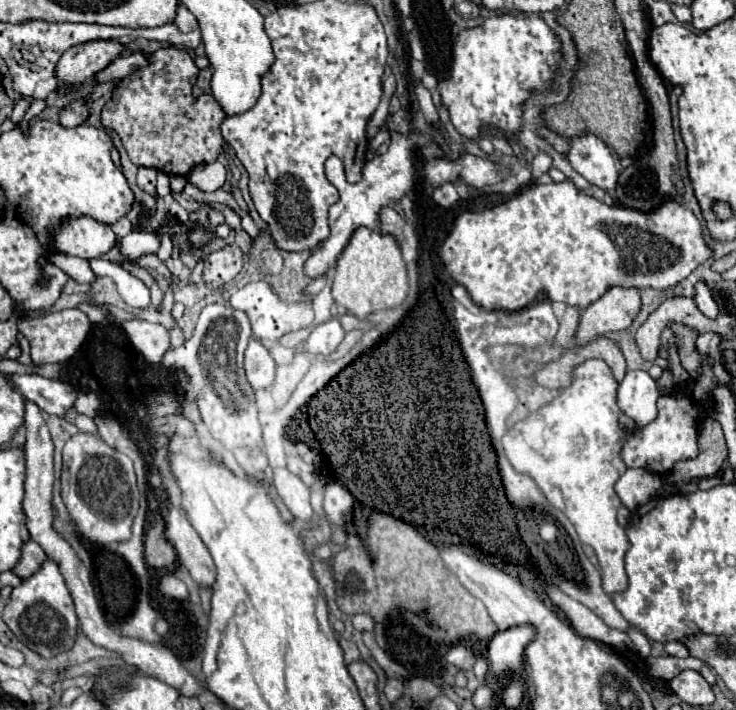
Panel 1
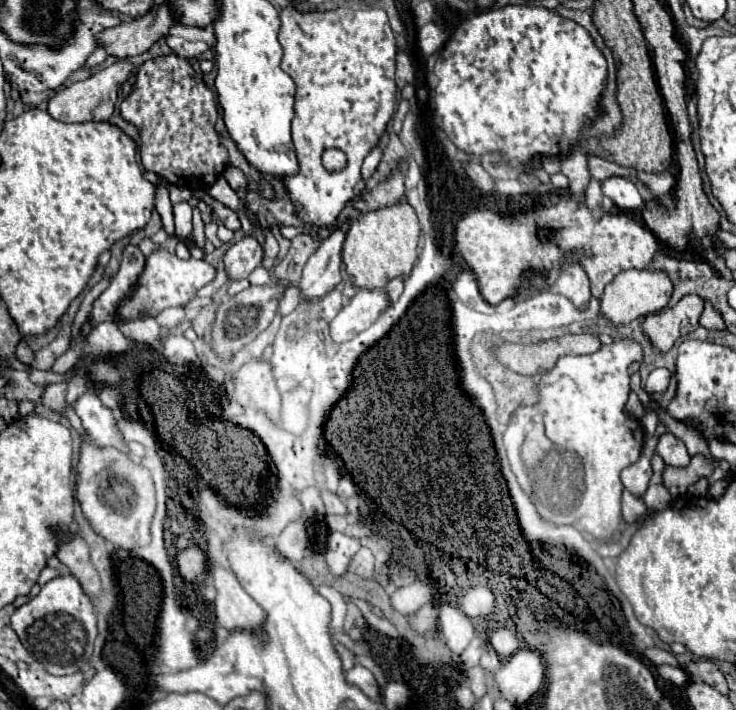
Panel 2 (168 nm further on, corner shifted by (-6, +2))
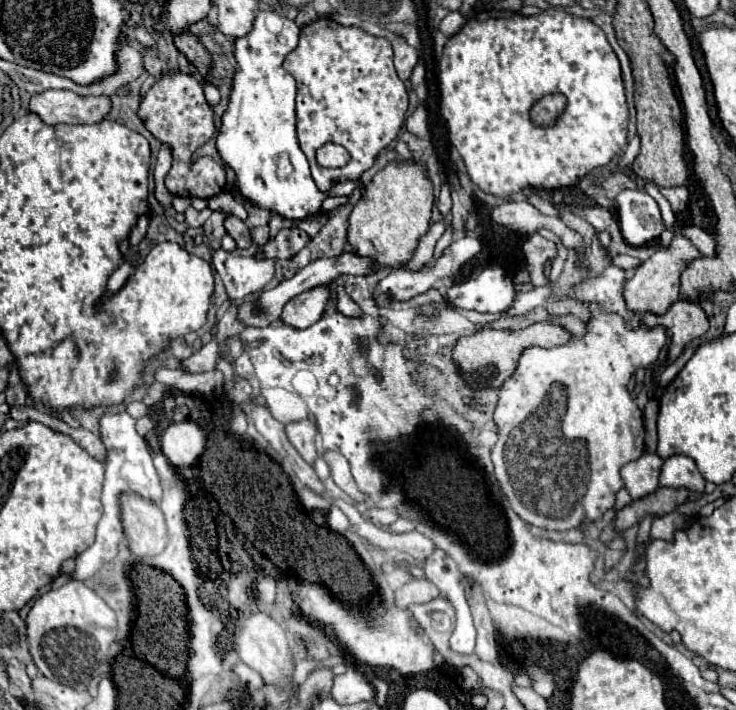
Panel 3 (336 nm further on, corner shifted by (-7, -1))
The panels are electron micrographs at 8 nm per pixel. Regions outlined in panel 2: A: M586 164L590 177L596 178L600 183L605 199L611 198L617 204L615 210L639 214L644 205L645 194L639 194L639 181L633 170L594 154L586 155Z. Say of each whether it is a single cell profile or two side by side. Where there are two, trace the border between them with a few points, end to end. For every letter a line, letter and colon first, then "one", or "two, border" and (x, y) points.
A: two, border (600, 183), (606, 177), (618, 174), (629, 177), (638, 184)

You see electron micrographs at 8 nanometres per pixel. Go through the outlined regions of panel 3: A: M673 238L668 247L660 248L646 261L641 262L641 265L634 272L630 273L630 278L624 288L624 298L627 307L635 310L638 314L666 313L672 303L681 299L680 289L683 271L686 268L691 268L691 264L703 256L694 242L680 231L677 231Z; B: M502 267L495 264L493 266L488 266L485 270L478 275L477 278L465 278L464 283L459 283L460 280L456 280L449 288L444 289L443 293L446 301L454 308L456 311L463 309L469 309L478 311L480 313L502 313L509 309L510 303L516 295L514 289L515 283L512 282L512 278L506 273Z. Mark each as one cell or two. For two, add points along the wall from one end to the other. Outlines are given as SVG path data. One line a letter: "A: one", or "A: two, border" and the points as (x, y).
A: one
B: one

